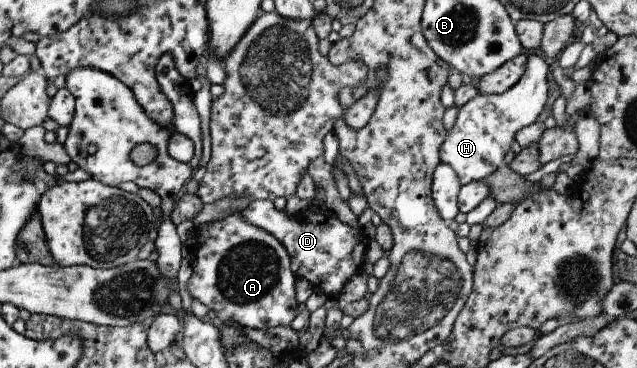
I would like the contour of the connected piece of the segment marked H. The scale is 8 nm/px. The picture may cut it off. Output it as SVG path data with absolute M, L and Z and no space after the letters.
M531 54L526 59L523 75L507 91L493 95L477 94L459 107L453 127L447 131L445 141L439 147L439 159L440 163L447 163L452 167L461 186L481 180L493 173L503 162L505 153L509 151L509 147L513 143L515 133L523 127L531 125L539 117L548 96L546 78L548 72L550 72L550 67L545 61L536 54Z

